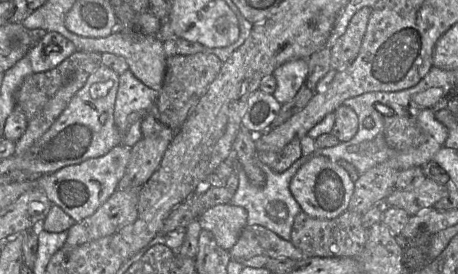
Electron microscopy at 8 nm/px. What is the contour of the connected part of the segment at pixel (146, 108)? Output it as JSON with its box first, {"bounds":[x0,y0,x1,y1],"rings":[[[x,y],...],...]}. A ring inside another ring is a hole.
{"bounds":[114,69,159,147],"rings":[[[130,69],[119,75],[114,120],[121,144],[131,147],[143,138],[142,120],[156,107],[159,92],[142,83]]]}

